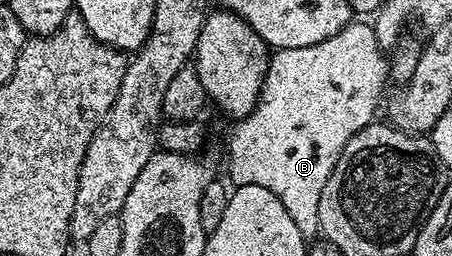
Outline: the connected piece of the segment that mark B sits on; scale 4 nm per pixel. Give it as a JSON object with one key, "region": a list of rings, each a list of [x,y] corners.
{"region":[[[361,19],[349,22],[343,31],[309,47],[279,49],[270,56],[265,82],[251,115],[240,118],[229,137],[229,177],[234,186],[267,187],[287,207],[295,227],[306,239],[319,233],[319,195],[335,171],[335,163],[349,140],[374,120],[377,99],[385,85],[386,54],[377,42],[372,24]]]}

